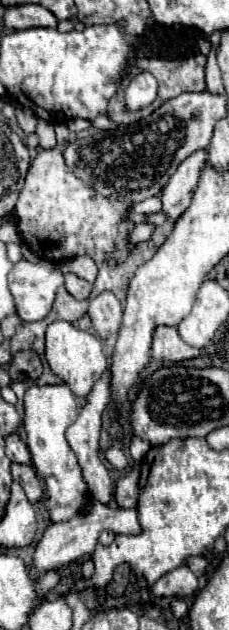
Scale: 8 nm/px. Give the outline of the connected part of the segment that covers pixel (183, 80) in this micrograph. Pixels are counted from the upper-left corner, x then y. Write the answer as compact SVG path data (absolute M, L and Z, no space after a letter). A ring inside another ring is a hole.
M195 55L189 59L137 59L131 65L131 75L137 75L139 71L149 71L159 81L159 95L151 109L159 107L161 103L185 93L185 91L205 91L205 57Z

